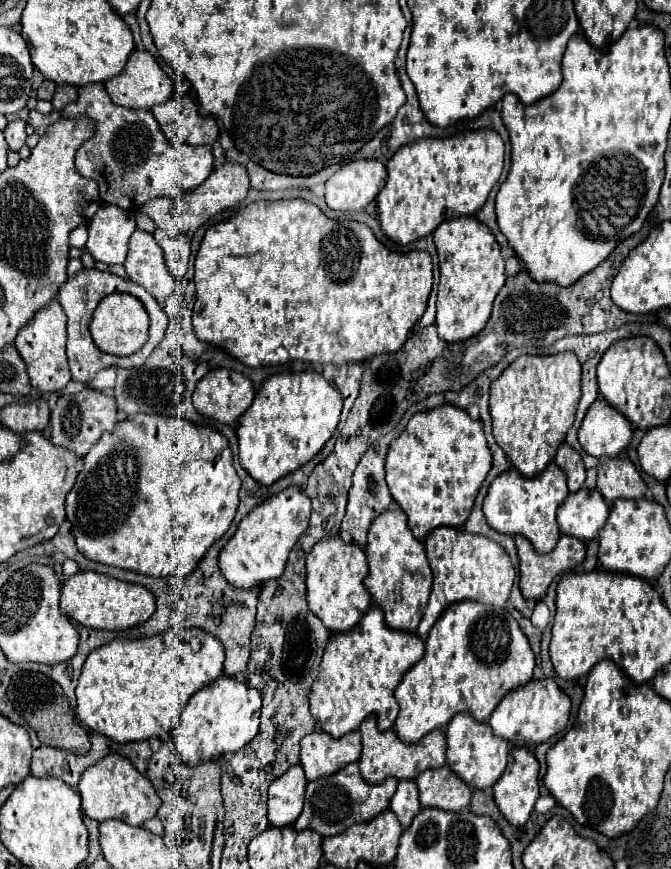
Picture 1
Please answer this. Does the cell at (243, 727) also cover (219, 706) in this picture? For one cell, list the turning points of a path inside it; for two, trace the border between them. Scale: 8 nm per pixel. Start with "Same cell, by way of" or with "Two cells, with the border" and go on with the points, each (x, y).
Same cell, by way of (232, 718)

